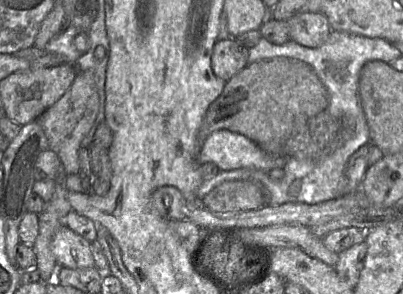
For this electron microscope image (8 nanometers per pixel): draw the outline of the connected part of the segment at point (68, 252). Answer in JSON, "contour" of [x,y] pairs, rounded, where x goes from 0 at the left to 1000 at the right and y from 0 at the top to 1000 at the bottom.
{"contour":[[[161,762],[134,796],[127,844],[144,908],[236,912],[226,827]]]}

